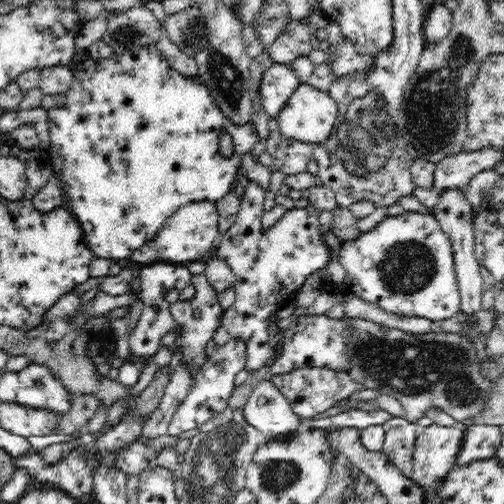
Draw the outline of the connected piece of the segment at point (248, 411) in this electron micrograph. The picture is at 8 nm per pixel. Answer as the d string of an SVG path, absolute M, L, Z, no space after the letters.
M268 380L258 382L242 414L244 420L267 439L283 439L302 429L288 399Z

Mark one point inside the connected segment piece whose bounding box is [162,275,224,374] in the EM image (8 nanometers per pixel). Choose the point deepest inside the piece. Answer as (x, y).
(195, 319)

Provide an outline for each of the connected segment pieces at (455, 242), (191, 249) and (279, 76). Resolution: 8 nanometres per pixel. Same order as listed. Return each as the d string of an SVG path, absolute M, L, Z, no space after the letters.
M458 188L446 190L439 194L439 200L434 207L434 216L438 219L440 226L451 239L454 254L455 274L457 275L458 289L460 293L459 312L466 317L474 315L481 310L481 301L484 292L484 282L480 275L480 263L475 254L475 233L471 206L466 198L461 195Z
M194 201L177 208L158 230L153 244L158 250L157 260L169 264L190 264L204 260L216 248L220 237L218 209L214 201Z
M273 62L270 67L262 71L259 78L257 88L259 105L270 117L275 117L300 83L288 65Z

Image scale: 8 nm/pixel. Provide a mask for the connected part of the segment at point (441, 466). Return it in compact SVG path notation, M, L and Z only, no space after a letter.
M435 423L419 429L413 450L412 480L430 490L437 478L445 477L454 468L461 430L458 424L441 426Z

